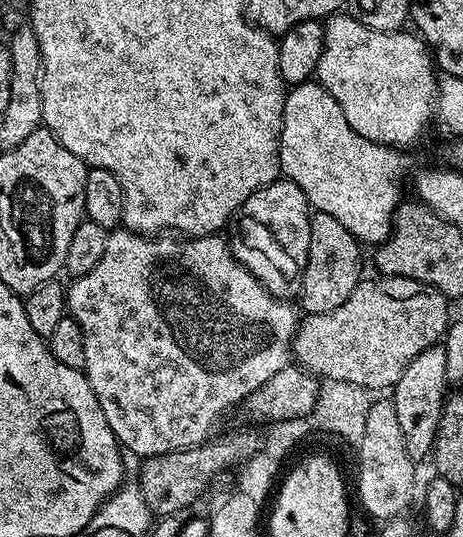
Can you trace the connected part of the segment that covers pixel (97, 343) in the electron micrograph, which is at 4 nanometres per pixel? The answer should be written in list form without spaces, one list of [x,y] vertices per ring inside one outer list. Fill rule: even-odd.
[[[115,229],[108,234],[101,261],[97,261],[97,265],[89,273],[74,276],[70,282],[67,287],[67,315],[77,321],[83,334],[85,345],[83,371],[93,393],[97,393],[101,413],[105,413],[105,421],[109,421],[109,429],[113,429],[120,448],[131,449],[143,459],[151,459],[155,455],[173,453],[190,447],[202,447],[216,434],[215,426],[222,421],[223,415],[229,414],[238,403],[240,406],[257,389],[261,389],[261,385],[265,385],[265,381],[269,381],[273,373],[277,373],[292,362],[295,331],[301,322],[296,304],[279,299],[276,295],[270,295],[260,285],[259,279],[253,277],[253,273],[249,273],[245,265],[235,260],[230,242],[222,234],[176,237],[171,233],[160,233],[148,237],[138,235],[135,231]]]

